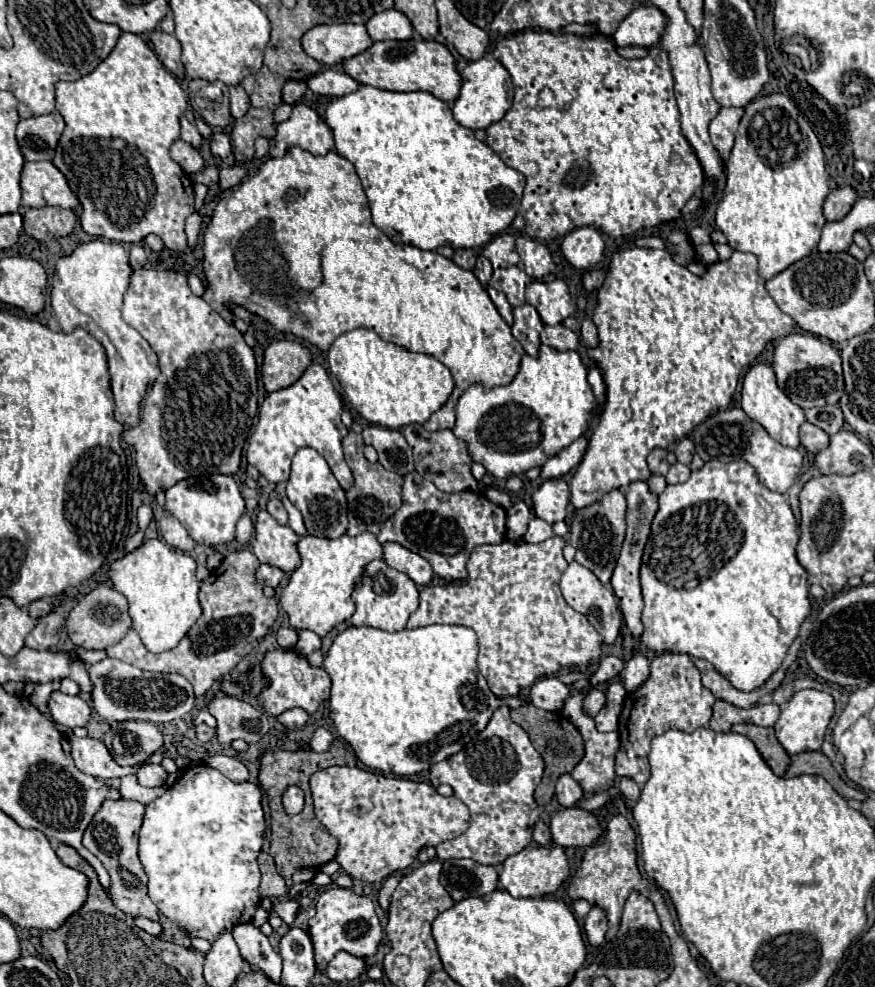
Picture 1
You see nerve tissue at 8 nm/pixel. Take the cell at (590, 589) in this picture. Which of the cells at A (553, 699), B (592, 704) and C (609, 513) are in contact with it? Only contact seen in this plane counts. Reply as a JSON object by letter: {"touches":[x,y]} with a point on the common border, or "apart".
{"A":"apart","B":"apart","C":{"touches":[592,573]}}

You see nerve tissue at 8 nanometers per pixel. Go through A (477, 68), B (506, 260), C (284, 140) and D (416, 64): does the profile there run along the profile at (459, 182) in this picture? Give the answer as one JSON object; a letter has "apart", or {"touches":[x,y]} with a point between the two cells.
{"A":{"touches":[458,121]},"B":{"touches":[493,237]},"C":{"touches":[331,128]},"D":{"touches":[407,91]}}

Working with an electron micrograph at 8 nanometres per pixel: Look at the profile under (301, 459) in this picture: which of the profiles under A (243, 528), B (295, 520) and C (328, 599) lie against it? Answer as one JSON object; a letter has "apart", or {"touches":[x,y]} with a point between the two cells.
{"A":"apart","B":{"touches":[299,510]},"C":{"touches":[325,537]}}

